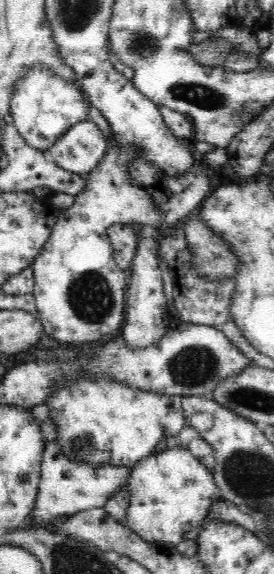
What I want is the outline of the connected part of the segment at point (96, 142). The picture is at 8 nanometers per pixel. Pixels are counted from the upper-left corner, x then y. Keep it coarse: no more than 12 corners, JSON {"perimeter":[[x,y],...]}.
{"perimeter":[[85,120],[45,153],[84,176],[107,149],[103,132]]}

